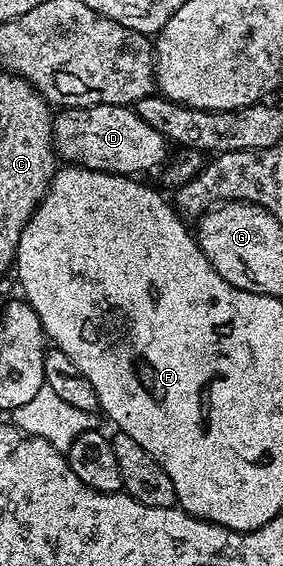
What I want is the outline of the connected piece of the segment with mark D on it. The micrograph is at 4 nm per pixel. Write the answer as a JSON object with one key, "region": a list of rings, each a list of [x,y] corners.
{"region":[[[98,104],[61,109],[52,120],[52,149],[56,151],[57,159],[74,166],[85,166],[88,170],[101,170],[107,174],[140,176],[143,170],[165,165],[164,157],[170,143],[154,132],[132,106]]]}

